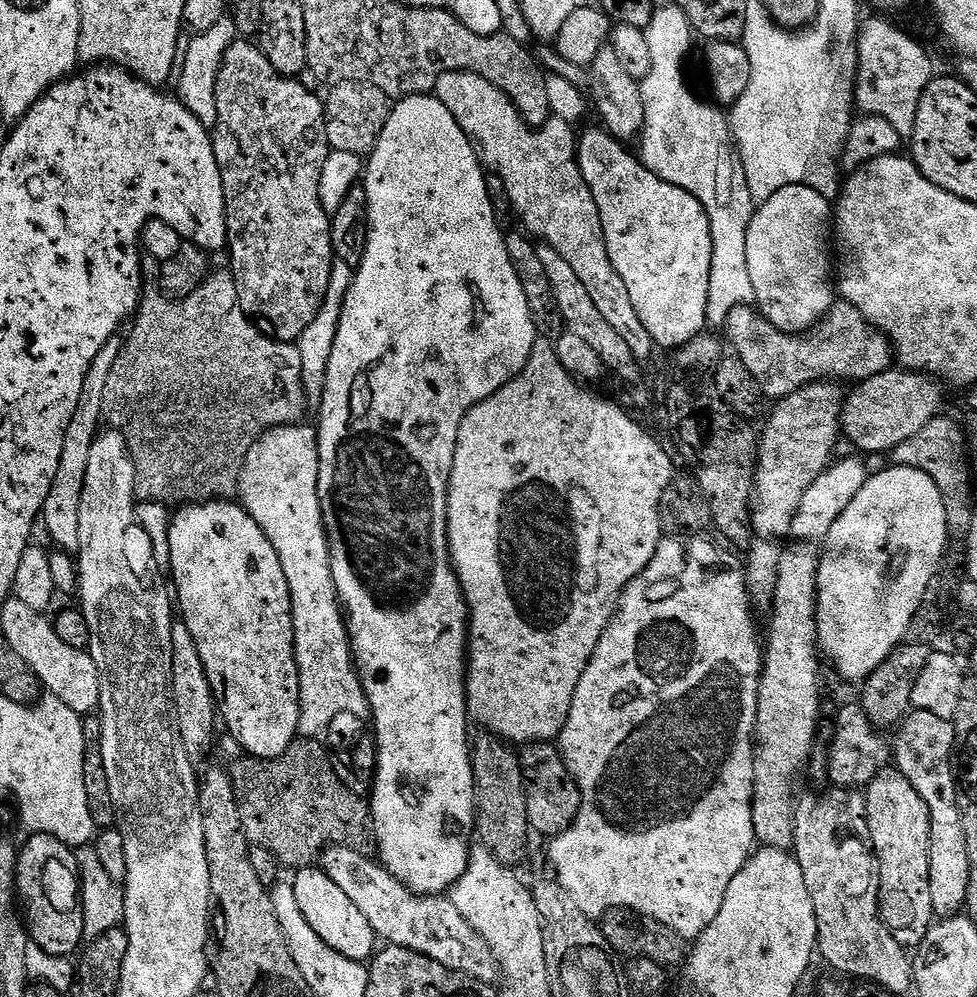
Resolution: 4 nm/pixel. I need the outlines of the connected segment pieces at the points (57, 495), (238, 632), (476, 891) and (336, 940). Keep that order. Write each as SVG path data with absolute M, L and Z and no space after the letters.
M96 368L92 373L92 392L88 396L81 396L78 406L74 410L73 421L66 430L66 446L63 451L63 464L55 479L55 489L46 501L42 513L42 524L48 531L48 536L60 548L72 554L79 553L80 539L78 538L78 522L80 521L80 507L82 506L82 490L86 482L86 466L90 466L90 446L97 435L92 432L92 424L96 424L96 412L100 412L100 384L104 384L104 372Z
M210 500L204 503L194 503L186 504L175 509L176 512L172 516L172 525L168 528L168 560L172 563L172 580L176 583L176 596L180 599L180 608L178 604L178 612L182 615L182 623L188 627L190 634L194 638L194 646L198 646L198 654L202 658L202 666L206 670L208 675L208 681L211 686L211 695L220 696L220 712L224 715L224 724L228 727L227 731L235 738L238 743L240 743L241 749L245 753L249 752L252 756L257 756L257 761L263 762L266 760L276 760L283 752L288 751L290 745L293 743L292 732L294 736L294 729L297 727L298 721L300 719L300 671L296 665L296 643L294 642L294 634L292 633L292 599L290 598L290 586L288 585L288 579L286 574L282 570L282 562L278 558L278 554L274 550L274 546L270 542L268 535L262 530L262 526L258 526L258 522L254 520L252 515L244 509L243 504L235 503L230 500Z
M491 858L469 859L468 869L470 874L466 874L466 878L457 880L450 892L450 898L458 906L462 918L466 918L466 922L470 922L472 929L488 943L500 964L508 964L508 968L512 968L512 971L522 971L522 973L550 972L549 957L540 958L540 948L546 944L546 933L529 885L527 883L524 885L512 873L515 871L506 870L505 865Z
M319 866L301 868L295 876L294 887L298 907L302 910L302 915L306 917L306 922L310 922L310 930L314 930L314 934L318 934L318 938L322 938L326 946L330 946L345 960L371 961L378 948L378 937L376 931L370 926L366 914L362 914L362 910L358 910L358 907L350 902L350 898L346 898L346 894L327 877Z

